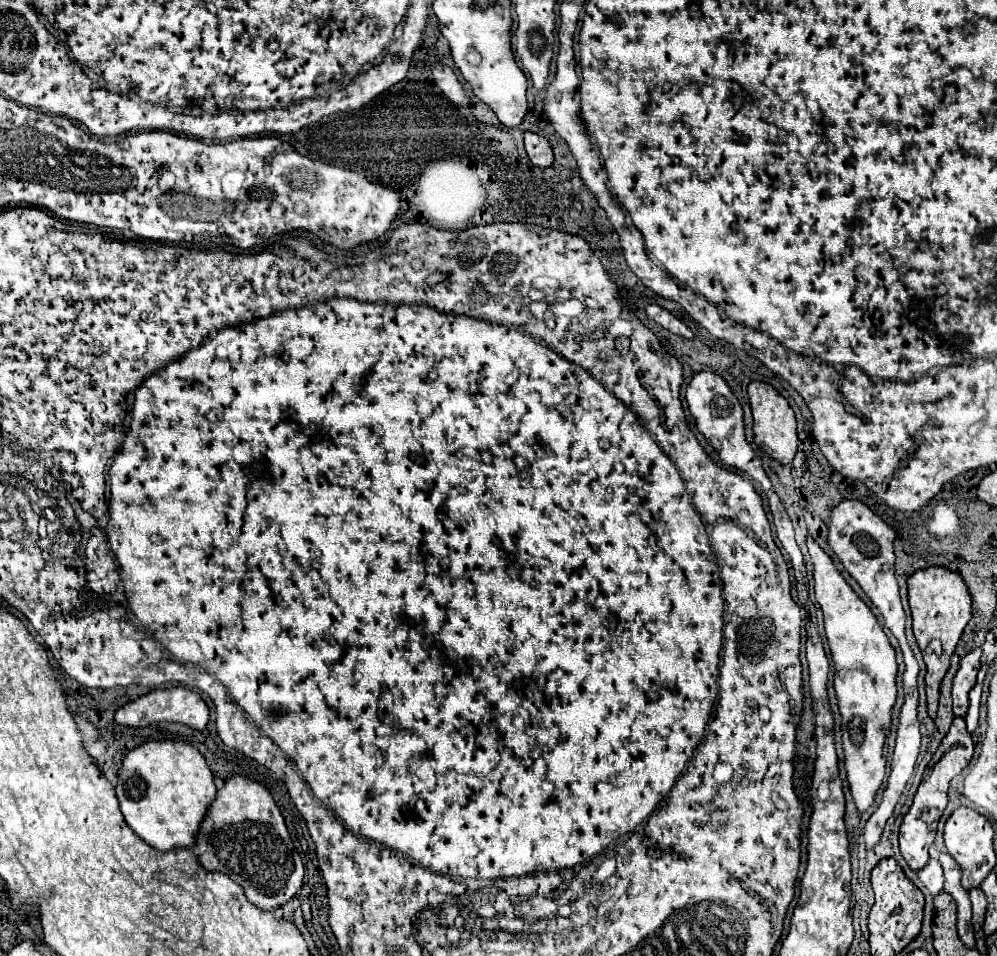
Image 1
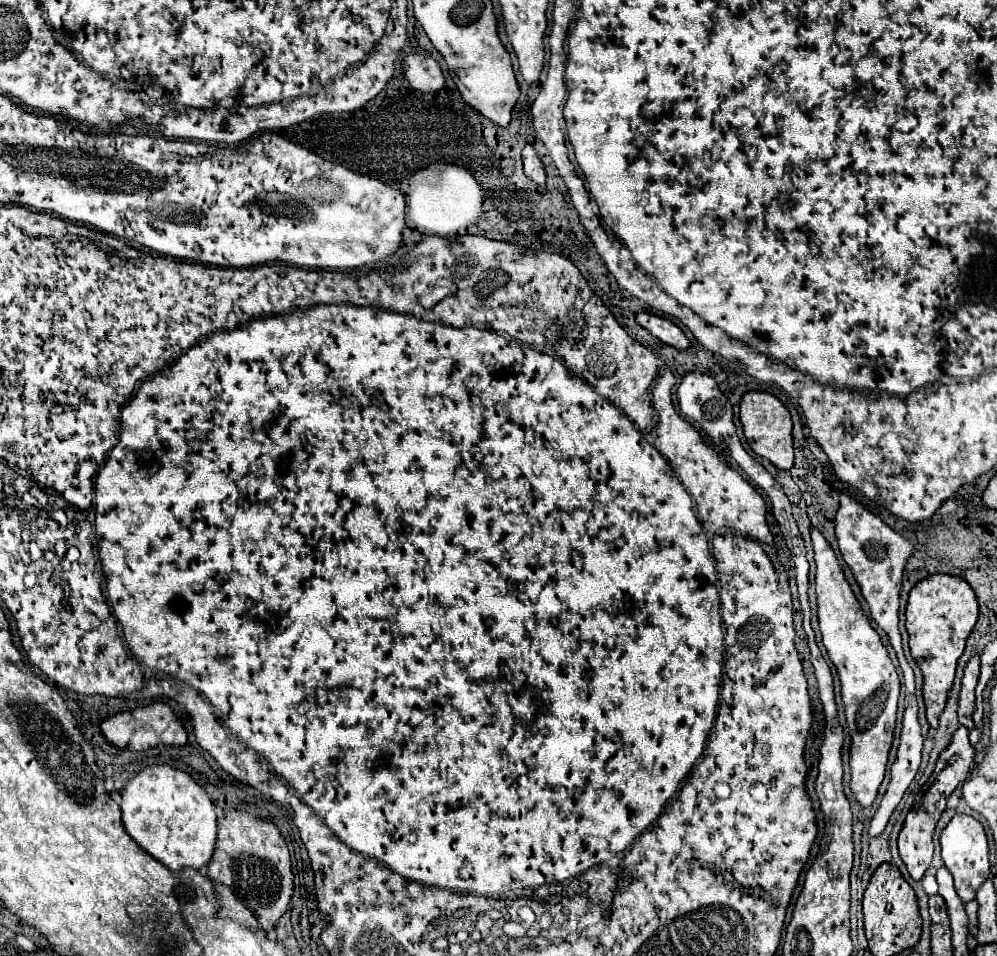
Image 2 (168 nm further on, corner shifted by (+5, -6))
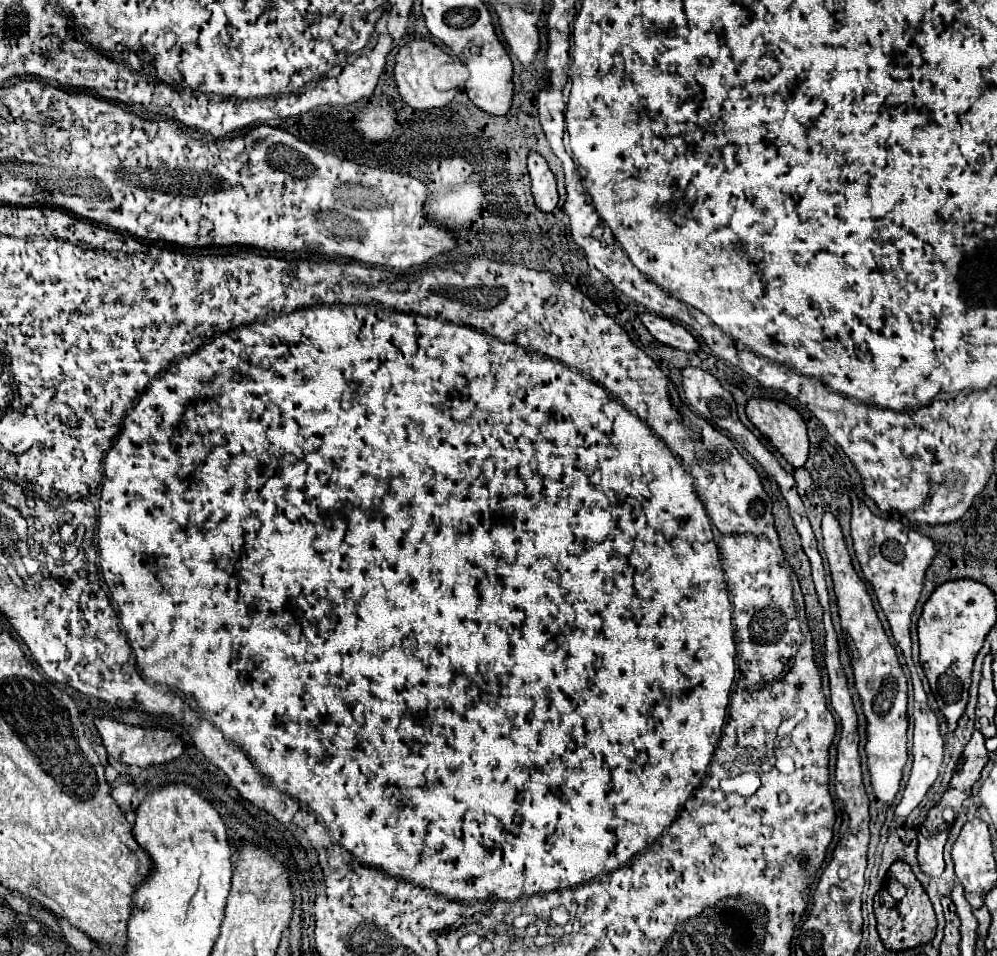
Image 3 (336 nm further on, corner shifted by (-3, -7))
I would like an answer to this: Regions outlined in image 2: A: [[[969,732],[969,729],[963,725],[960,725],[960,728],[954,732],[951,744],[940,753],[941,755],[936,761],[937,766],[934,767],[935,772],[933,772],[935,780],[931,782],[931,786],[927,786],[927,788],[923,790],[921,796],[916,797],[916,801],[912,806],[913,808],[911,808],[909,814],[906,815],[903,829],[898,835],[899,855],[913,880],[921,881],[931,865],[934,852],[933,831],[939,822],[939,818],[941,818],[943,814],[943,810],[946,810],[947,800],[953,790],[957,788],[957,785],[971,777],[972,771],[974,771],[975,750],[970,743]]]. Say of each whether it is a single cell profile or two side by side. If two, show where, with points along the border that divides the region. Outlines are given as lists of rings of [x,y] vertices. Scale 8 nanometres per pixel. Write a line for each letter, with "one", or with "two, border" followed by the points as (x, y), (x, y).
A: one

